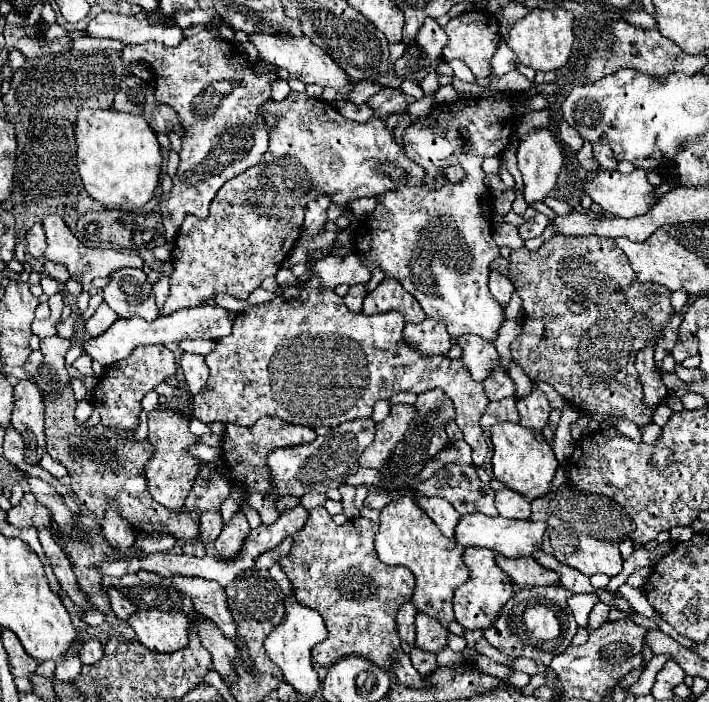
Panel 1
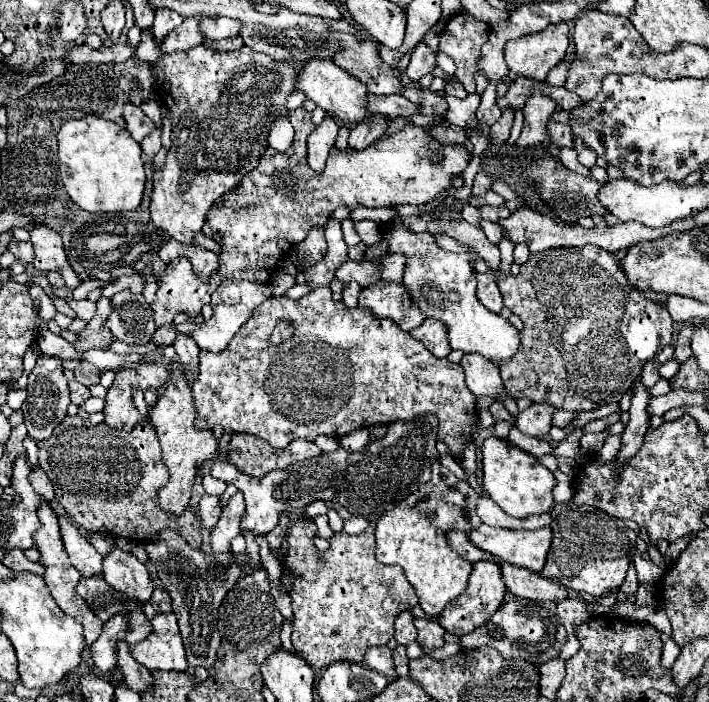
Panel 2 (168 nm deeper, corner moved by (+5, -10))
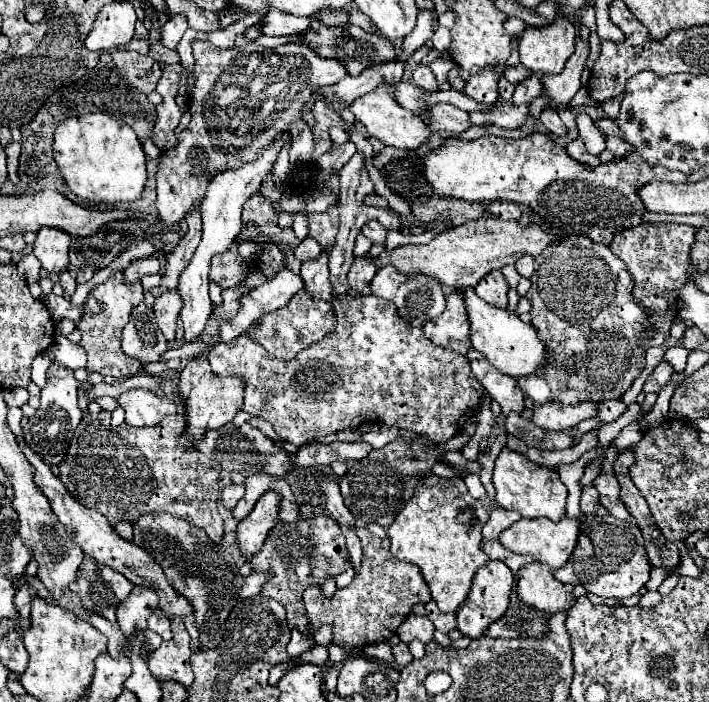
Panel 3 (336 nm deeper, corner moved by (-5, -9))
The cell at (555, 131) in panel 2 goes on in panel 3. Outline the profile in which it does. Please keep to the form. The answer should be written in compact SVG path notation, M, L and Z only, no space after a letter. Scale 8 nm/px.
M551 109L541 111L541 123L543 123L551 133L555 133L555 135L559 135L559 137L565 137L565 135L567 135L567 129L565 129L563 121L559 119L559 113L557 113L557 111L551 111Z

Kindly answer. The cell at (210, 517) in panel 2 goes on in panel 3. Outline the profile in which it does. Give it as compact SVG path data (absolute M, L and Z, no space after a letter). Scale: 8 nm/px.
M229 485L221 491L221 501L231 511L237 505L237 501L243 497L243 493L245 493L245 485Z

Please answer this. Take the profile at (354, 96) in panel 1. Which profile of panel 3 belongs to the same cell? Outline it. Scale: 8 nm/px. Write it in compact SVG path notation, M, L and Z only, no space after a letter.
M439 105L431 109L431 115L425 115L423 121L431 131L449 131L449 133L463 133L471 127L469 113L461 111L451 105Z

